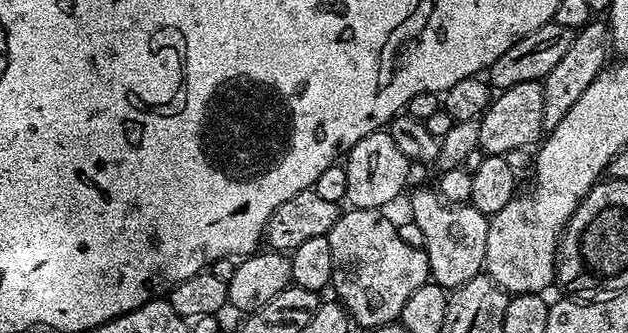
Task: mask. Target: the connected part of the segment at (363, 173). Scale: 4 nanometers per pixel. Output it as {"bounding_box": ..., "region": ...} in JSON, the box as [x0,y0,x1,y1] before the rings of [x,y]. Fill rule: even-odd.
{"bounding_box":[344,130,411,209],"region":[[[389,130],[374,131],[368,137],[356,141],[344,155],[344,166],[348,173],[348,193],[345,202],[351,208],[386,209],[386,206],[407,190],[406,182],[410,179],[411,160],[400,151]]]}

